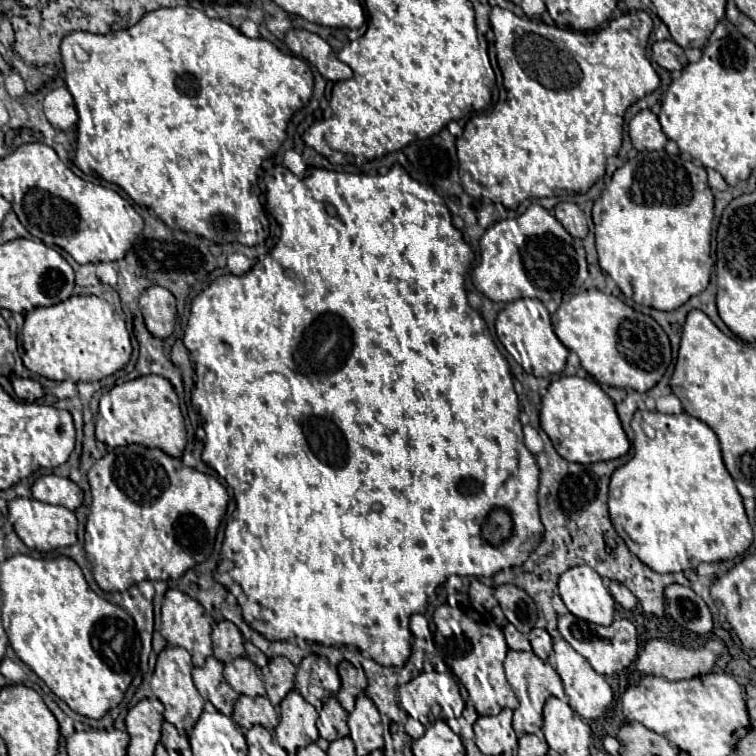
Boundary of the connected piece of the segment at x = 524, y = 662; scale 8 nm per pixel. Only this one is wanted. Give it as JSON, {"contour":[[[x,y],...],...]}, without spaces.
{"contour":[[[508,651],[508,657],[504,661],[504,669],[506,669],[506,677],[508,683],[512,685],[520,707],[514,711],[514,721],[512,727],[518,733],[518,737],[526,735],[526,733],[534,733],[538,737],[542,737],[542,707],[546,703],[548,697],[558,697],[562,701],[566,701],[566,693],[562,687],[562,679],[560,675],[554,671],[554,667],[548,661],[538,659],[532,651]]]}

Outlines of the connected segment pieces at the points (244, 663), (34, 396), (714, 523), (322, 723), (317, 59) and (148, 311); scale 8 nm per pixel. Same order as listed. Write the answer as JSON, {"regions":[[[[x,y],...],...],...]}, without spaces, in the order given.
{"regions":[[[[240,657],[240,659],[234,659],[232,663],[226,663],[224,679],[240,695],[248,695],[248,697],[266,695],[264,681],[260,679],[256,665],[248,657]]],[[[14,379],[12,381],[12,385],[14,385],[14,393],[18,395],[18,397],[22,397],[24,401],[38,401],[38,399],[42,399],[46,393],[44,393],[44,387],[38,383],[38,381],[34,381],[34,379]]],[[[636,411],[632,429],[634,457],[614,471],[608,493],[610,521],[630,553],[656,573],[692,571],[700,563],[718,563],[746,553],[754,533],[734,479],[724,467],[716,433],[704,421],[686,413],[662,415],[658,411]]],[[[330,697],[320,711],[320,719],[318,719],[320,737],[324,737],[326,741],[336,741],[340,737],[346,737],[348,735],[346,717],[348,713],[342,709],[342,705],[334,697]]],[[[290,29],[286,33],[286,45],[294,55],[314,63],[324,79],[352,79],[352,69],[336,57],[332,47],[320,35],[306,29]]],[[[152,285],[148,287],[140,297],[140,309],[146,321],[146,327],[152,335],[166,339],[174,331],[176,321],[176,299],[174,295],[160,287]]]]}

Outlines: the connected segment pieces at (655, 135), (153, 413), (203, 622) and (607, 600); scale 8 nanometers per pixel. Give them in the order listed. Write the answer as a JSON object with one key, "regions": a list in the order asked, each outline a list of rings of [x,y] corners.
{"regions":[[[[644,109],[630,121],[630,139],[638,151],[660,151],[668,143],[658,117]]],[[[144,375],[104,393],[96,419],[96,439],[108,447],[138,443],[150,449],[160,449],[170,457],[182,457],[186,447],[186,427],[172,383],[160,375]]],[[[168,589],[166,591],[166,597],[164,597],[164,603],[162,603],[162,627],[160,627],[160,633],[162,637],[174,645],[174,647],[184,647],[190,655],[192,655],[192,661],[196,667],[202,667],[206,657],[212,655],[212,622],[214,622],[212,616],[206,613],[206,609],[194,601],[192,597],[188,597],[186,593],[178,591],[178,589]]],[[[578,565],[562,573],[560,597],[568,611],[596,625],[610,625],[614,617],[614,599],[604,587],[600,575],[588,565]]]]}

